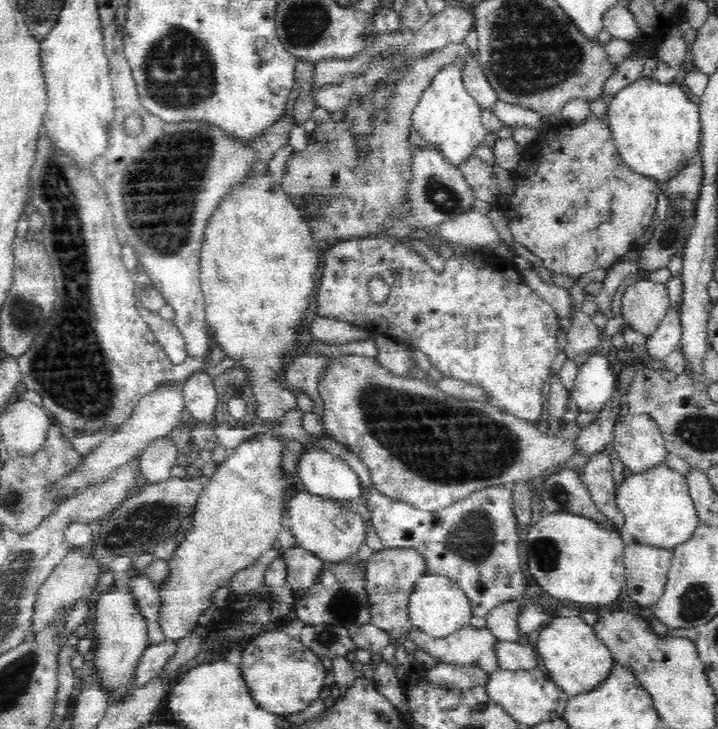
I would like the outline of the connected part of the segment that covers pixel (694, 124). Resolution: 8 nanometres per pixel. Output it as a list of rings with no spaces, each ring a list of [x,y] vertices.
[[[641,76],[628,86],[624,86],[620,92],[607,102],[606,124],[610,129],[610,134],[622,155],[624,162],[644,176],[651,176],[659,182],[668,181],[682,166],[688,156],[692,156],[699,150],[698,138],[701,136],[699,107],[688,98],[688,94],[680,87],[680,82],[673,84],[663,83],[652,76]]]

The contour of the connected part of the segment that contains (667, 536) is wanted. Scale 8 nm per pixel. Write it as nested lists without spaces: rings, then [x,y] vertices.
[[[664,461],[625,478],[617,486],[615,499],[619,511],[625,516],[624,529],[640,544],[674,548],[692,536],[699,522],[686,477],[668,467]]]

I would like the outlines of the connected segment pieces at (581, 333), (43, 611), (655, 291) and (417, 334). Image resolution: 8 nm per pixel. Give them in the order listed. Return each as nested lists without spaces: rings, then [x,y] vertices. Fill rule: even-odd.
[[[596,269],[586,274],[586,276],[576,280],[574,286],[569,291],[571,296],[570,327],[566,329],[567,347],[564,349],[568,359],[580,354],[591,352],[601,344],[601,331],[594,324],[594,320],[584,312],[584,301],[586,292],[583,286],[592,281],[603,282],[607,274],[607,269]]]
[[[69,550],[64,560],[52,571],[52,574],[40,586],[33,606],[31,628],[36,632],[56,614],[58,606],[73,606],[76,599],[89,597],[93,592],[95,581],[99,574],[99,565],[90,559],[89,553],[85,551]]]
[[[641,279],[628,284],[623,291],[620,317],[625,322],[625,328],[630,328],[637,334],[647,338],[656,331],[669,306],[669,294],[666,283],[656,283],[652,280]]]
[[[431,229],[416,230],[408,236],[400,237],[384,237],[376,236],[362,236],[358,238],[350,238],[350,240],[332,241],[328,243],[328,250],[324,254],[324,264],[320,266],[320,282],[313,290],[314,300],[316,300],[316,310],[318,315],[322,317],[333,317],[334,319],[346,322],[348,325],[354,327],[361,327],[368,332],[385,335],[386,337],[393,337],[404,344],[411,346],[413,349],[418,349],[424,352],[431,361],[432,367],[440,370],[445,377],[451,377],[460,381],[468,383],[476,383],[482,385],[486,390],[491,392],[491,400],[494,405],[499,406],[504,411],[518,416],[518,418],[526,418],[535,422],[542,412],[543,398],[540,390],[543,384],[550,379],[551,365],[558,356],[560,345],[557,343],[557,332],[559,324],[557,323],[557,316],[554,308],[549,302],[544,301],[538,293],[530,288],[524,277],[521,275],[518,266],[511,260],[511,258],[497,256],[496,254],[486,253],[481,251],[480,247],[471,247],[468,252],[456,252],[452,247],[452,243],[447,238],[444,238],[439,232],[431,232]],[[414,239],[424,239],[423,241],[428,244],[428,248],[432,248],[434,252],[438,252],[444,258],[444,269],[440,273],[435,273],[430,264],[424,259],[424,256],[414,250],[410,246],[410,242]],[[373,278],[382,279],[388,285],[387,300],[378,304],[371,300],[369,296],[369,282]]]

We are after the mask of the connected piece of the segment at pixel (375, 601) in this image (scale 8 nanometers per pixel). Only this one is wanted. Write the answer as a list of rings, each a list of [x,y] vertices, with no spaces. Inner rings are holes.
[[[382,546],[367,560],[366,578],[368,584],[371,619],[369,622],[389,633],[392,639],[408,636],[412,623],[407,611],[409,594],[414,582],[427,570],[427,560],[415,548],[404,546],[402,550]]]

